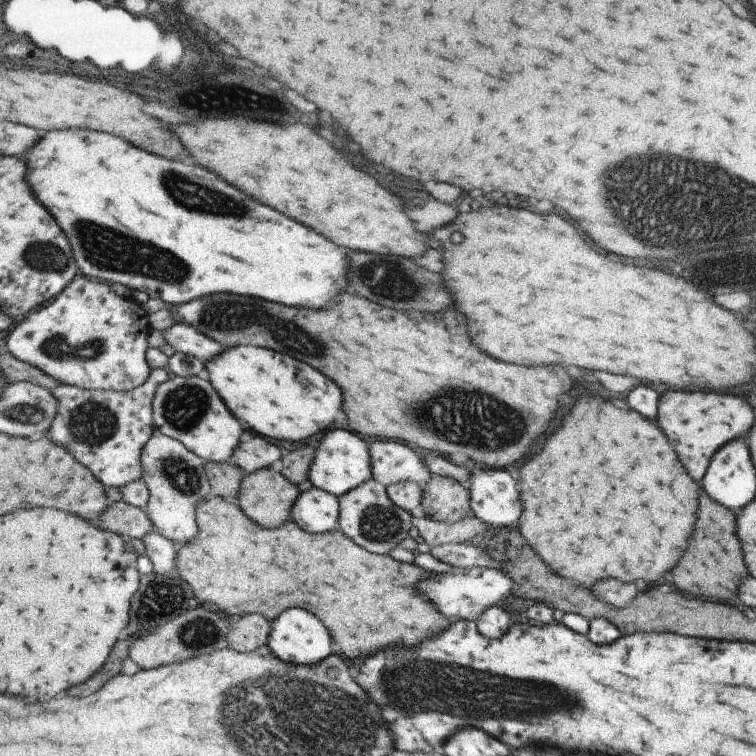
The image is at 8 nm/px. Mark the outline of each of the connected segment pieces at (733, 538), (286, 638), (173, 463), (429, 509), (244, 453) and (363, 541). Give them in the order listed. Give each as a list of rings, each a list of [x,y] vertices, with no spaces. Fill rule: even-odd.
[[[699,488],[699,508],[697,508],[697,524],[693,528],[693,536],[687,546],[687,554],[681,556],[677,566],[669,572],[671,582],[681,594],[689,598],[707,598],[721,604],[737,601],[737,584],[747,576],[747,568],[743,564],[737,535],[735,534],[734,513],[721,504],[711,502],[705,492]]]
[[[293,608],[287,610],[287,614],[281,614],[275,622],[271,622],[271,634],[267,640],[267,646],[271,648],[273,654],[283,662],[297,663],[303,666],[313,666],[324,661],[329,655],[335,653],[333,648],[333,638],[327,626],[311,612],[303,608]]]
[[[157,430],[145,446],[141,464],[144,466],[143,480],[151,492],[147,512],[154,528],[179,546],[196,541],[200,536],[197,506],[213,494],[212,483],[206,473],[207,461],[180,440],[169,438]]]
[[[432,475],[420,511],[431,520],[460,521],[473,514],[471,492],[456,479]]]
[[[250,431],[244,437],[239,448],[233,454],[232,461],[239,465],[247,473],[255,473],[257,470],[279,467],[285,451],[281,447],[269,442],[264,435]]]
[[[375,479],[365,482],[356,489],[340,496],[341,516],[340,528],[349,538],[359,546],[365,547],[373,553],[388,555],[391,550],[401,546],[401,542],[414,537],[413,516],[404,508],[389,498],[387,487]]]

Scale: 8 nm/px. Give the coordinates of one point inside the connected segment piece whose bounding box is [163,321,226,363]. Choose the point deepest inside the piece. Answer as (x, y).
(183, 337)

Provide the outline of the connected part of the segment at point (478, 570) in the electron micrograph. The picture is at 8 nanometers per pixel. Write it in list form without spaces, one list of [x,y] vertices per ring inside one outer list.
[[[452,566],[449,572],[438,573],[435,578],[425,578],[421,584],[423,594],[429,602],[441,608],[445,616],[453,619],[475,620],[483,617],[485,612],[495,605],[501,605],[505,600],[514,597],[516,582],[501,569],[475,566],[475,568],[463,568]]]

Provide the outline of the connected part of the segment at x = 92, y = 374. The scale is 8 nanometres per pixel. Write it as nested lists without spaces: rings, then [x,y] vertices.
[[[78,274],[73,282],[41,310],[33,310],[19,322],[8,336],[7,350],[19,360],[43,370],[61,385],[85,390],[131,392],[149,380],[152,369],[148,363],[149,334],[153,328],[150,314],[132,298],[125,298],[113,290],[112,284]]]

